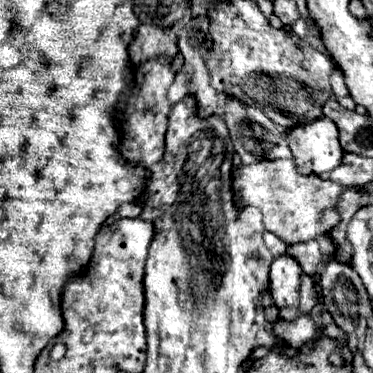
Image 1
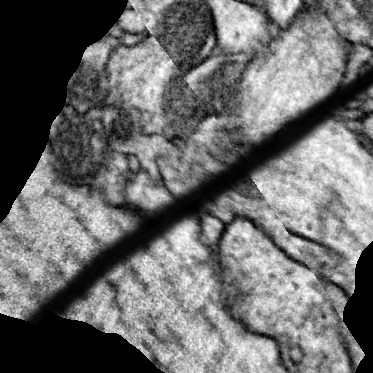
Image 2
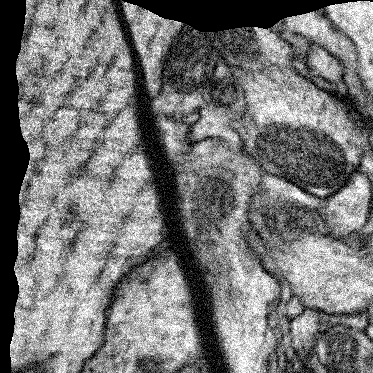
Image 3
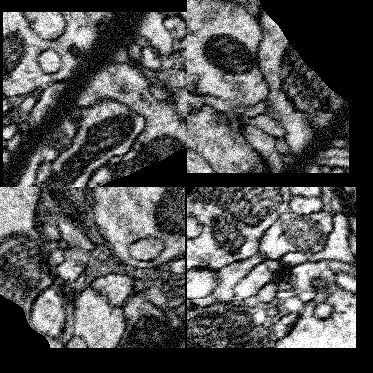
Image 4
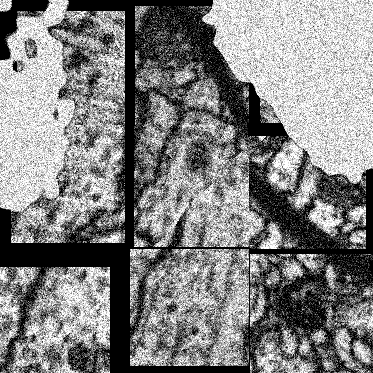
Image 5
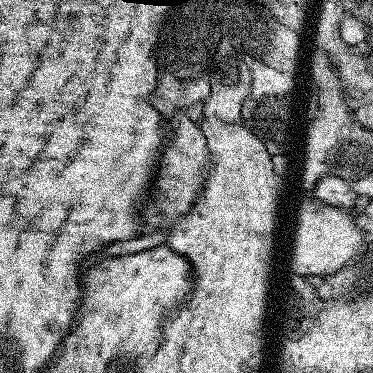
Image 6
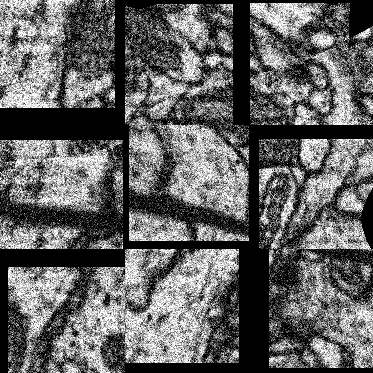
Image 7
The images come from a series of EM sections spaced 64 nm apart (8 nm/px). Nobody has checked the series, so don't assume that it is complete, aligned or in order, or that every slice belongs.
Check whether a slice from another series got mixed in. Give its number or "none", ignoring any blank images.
4

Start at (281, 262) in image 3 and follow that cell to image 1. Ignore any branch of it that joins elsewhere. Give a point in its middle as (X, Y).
(301, 206)

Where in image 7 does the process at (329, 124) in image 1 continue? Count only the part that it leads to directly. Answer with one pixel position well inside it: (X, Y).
(313, 148)

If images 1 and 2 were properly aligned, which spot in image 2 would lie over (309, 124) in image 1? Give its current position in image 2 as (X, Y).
(216, 22)

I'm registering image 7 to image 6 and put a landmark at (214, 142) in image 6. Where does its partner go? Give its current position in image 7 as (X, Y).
(164, 133)

